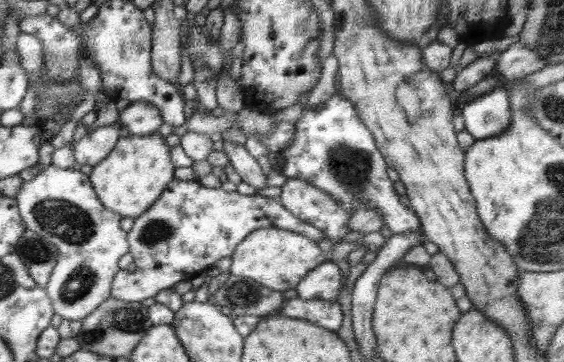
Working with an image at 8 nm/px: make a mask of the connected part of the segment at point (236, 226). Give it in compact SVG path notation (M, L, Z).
M173 180L163 195L159 196L146 212L134 220L135 224L129 230L128 239L131 245L129 254L133 256L133 264L136 268L133 272L121 269L121 274L113 279L111 293L111 297L115 301L127 303L153 298L162 290L177 288L177 284L181 284L181 280L190 280L195 276L201 276L201 273L205 274L207 269L213 268L213 264L221 264L221 260L225 260L225 256L233 256L236 247L253 231L279 228L301 233L314 241L324 238L323 231L294 216L278 198L267 198L258 193L244 196L237 191L225 192L225 188L205 188L205 184L198 183L198 180Z

